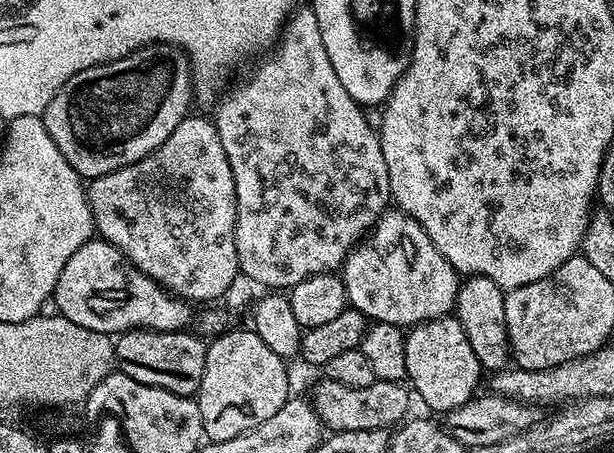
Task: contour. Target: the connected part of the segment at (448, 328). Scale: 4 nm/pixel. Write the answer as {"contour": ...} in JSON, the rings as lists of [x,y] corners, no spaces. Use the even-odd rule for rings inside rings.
{"contour":[[[455,316],[435,318],[411,327],[404,335],[407,381],[411,389],[432,410],[447,412],[466,404],[477,393],[482,371],[466,332]]]}

